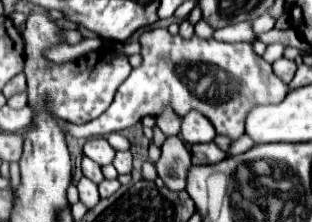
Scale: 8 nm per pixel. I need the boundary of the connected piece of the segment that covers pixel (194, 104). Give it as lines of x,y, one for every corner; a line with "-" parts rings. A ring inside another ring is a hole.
166,28
146,30
140,36
142,46
142,64
134,68
126,82
118,88
114,102
110,108
96,120
74,126
70,122
60,120
60,128
66,134
76,138
90,136
106,136
110,132
124,130
128,126
138,124
144,116
158,116
166,108
172,108
180,118
188,114
192,108
200,110
216,128
218,134
226,134
236,140
244,134
244,118
252,106
258,104
276,104
282,102
288,94
288,84
282,82
272,66
254,52
248,42
220,42
216,38
182,38
172,36
-
218,68
224,70
232,78
232,86
224,94
224,102
218,104

